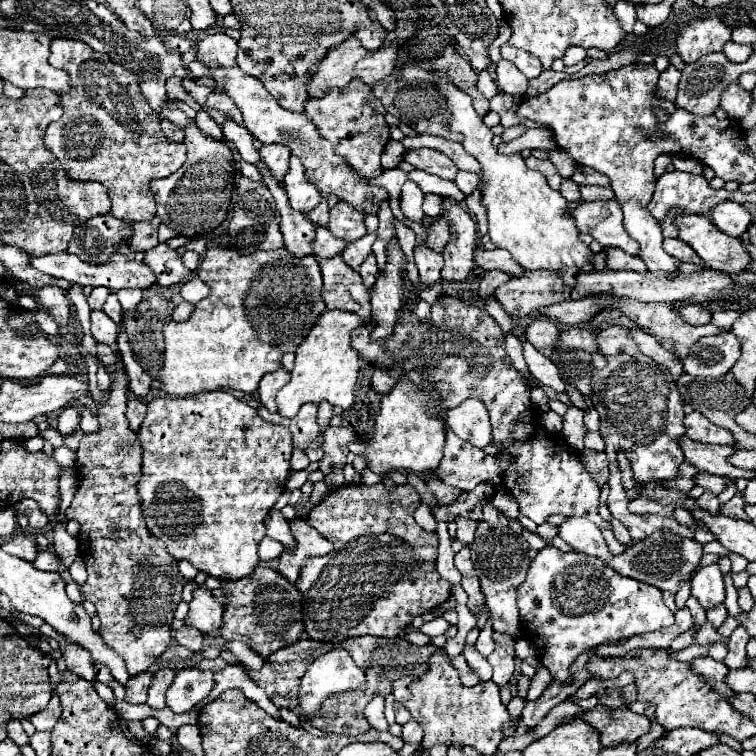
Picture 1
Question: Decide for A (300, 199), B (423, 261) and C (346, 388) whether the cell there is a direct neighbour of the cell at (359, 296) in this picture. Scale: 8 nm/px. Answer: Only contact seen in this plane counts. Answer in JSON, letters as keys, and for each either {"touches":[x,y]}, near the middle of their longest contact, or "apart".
{"A":"apart","B":"apart","C":{"touches":[348,311]}}

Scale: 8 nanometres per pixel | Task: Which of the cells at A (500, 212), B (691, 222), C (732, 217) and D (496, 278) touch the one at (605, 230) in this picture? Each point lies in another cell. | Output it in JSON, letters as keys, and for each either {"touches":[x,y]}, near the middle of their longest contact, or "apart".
{"A":{"touches":[573,219]},"B":"apart","C":"apart","D":"apart"}

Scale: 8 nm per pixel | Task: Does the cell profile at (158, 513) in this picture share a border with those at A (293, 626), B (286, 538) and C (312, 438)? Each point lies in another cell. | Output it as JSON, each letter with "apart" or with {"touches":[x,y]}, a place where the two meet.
{"A":{"touches":[242,577]},"B":{"touches":[264,522]},"C":{"touches":[290,432]}}

